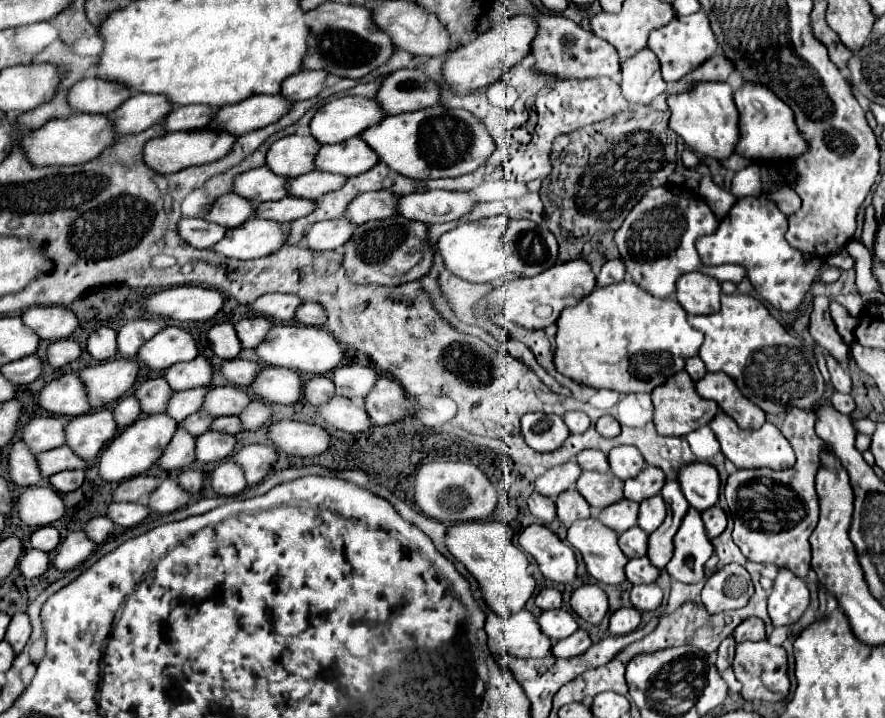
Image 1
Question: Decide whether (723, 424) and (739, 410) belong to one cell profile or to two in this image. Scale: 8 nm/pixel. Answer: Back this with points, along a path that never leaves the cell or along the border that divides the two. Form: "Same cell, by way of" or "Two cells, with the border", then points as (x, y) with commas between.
Two cells, with the border (720, 410), (723, 410), (729, 417), (732, 417), (741, 429), (760, 429), (768, 420)

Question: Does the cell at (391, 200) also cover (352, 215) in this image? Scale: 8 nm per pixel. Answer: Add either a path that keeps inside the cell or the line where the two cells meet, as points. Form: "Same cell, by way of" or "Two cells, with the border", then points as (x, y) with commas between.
Same cell, by way of (383, 196)

